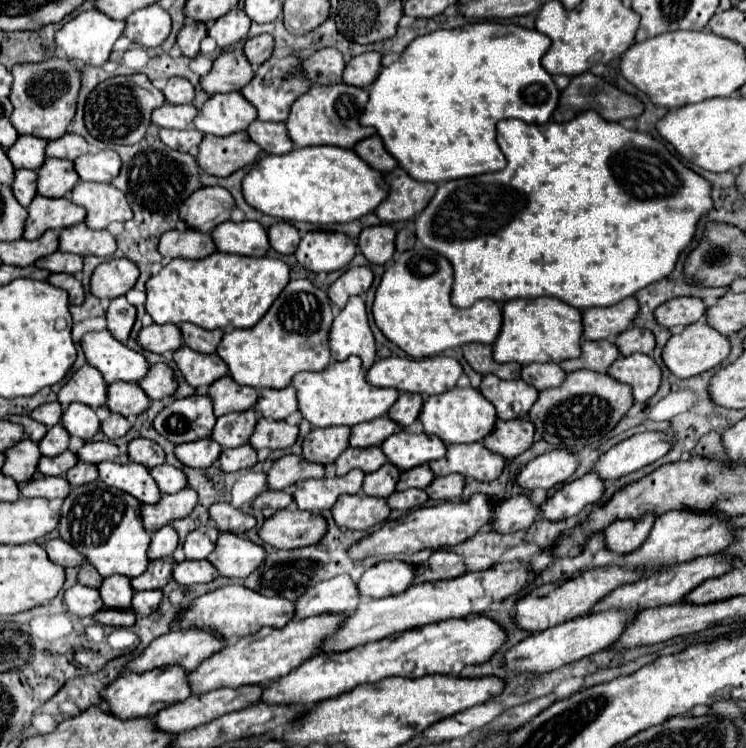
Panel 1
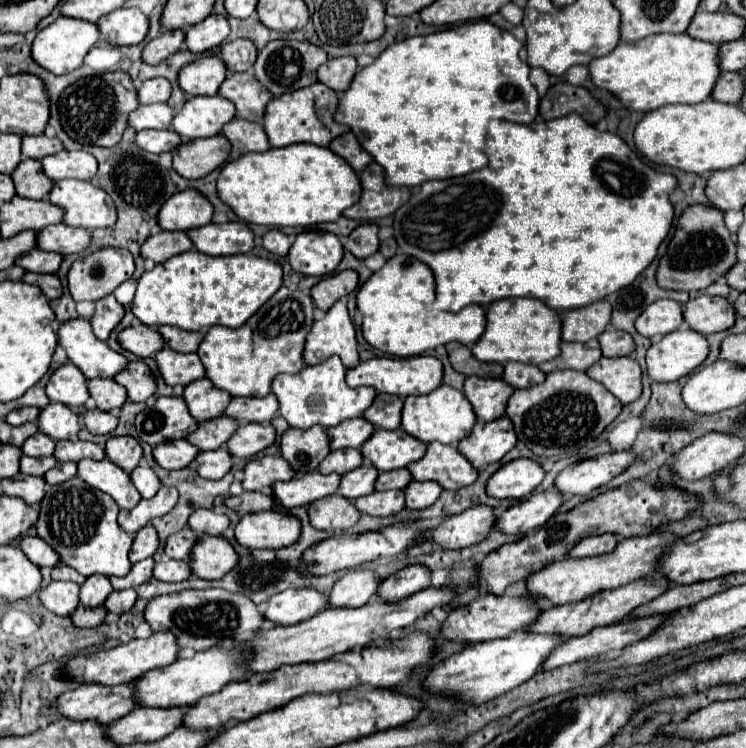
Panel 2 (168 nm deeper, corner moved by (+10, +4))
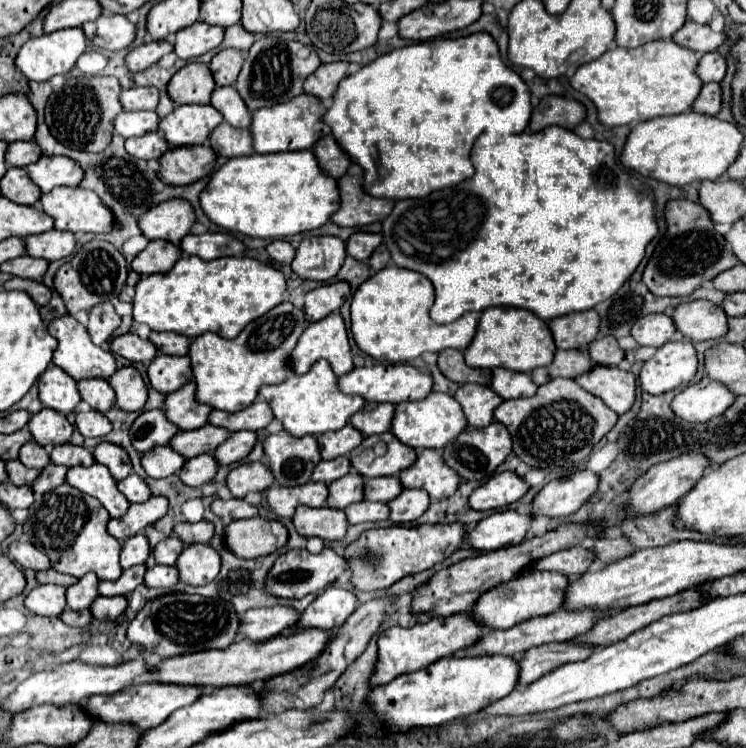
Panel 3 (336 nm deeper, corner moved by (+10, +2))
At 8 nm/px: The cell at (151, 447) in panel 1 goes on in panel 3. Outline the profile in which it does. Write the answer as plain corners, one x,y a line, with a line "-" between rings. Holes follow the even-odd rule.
100,442
94,450
94,460
98,464
104,464
114,480
122,480
132,472
132,464
130,458
126,454
124,448
110,444
110,442

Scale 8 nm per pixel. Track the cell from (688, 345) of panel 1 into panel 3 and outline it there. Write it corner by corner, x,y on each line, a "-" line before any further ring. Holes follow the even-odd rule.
668,342
664,346
660,346
654,354
652,360
648,360
642,370
640,370
640,388
642,392
648,392
652,396
656,394
664,394
668,390
678,388
680,384
688,384
694,374
698,370
698,358
696,358
696,350
694,346
688,344
680,344
680,342

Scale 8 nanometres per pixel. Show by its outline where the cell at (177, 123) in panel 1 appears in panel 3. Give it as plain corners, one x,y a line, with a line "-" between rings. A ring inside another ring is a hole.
120,112
114,118
114,130
122,138
144,136
158,130
158,116
154,112

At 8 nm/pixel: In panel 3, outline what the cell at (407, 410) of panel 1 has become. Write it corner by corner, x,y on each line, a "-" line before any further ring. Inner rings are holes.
368,402
368,404
364,404
362,410
352,414
350,424
356,430
360,430
360,434
364,434
364,436
382,434
382,432
390,430
392,414
394,414
392,404
372,404
372,402

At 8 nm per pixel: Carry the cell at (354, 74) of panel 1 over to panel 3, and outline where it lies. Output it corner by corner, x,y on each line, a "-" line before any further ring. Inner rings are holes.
332,62
332,64
320,64
314,74
310,74
304,82
304,92
312,94
320,100
332,98
338,82
346,76
348,62

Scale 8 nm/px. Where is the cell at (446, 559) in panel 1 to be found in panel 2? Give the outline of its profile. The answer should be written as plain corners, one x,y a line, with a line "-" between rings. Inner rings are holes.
412,564
412,566
402,568
400,572
392,574
390,578
386,578
380,584
378,596
382,600
396,602
396,600
402,600
402,598
410,596
412,592
428,588
430,580
432,580
432,570
428,566
424,566
424,564

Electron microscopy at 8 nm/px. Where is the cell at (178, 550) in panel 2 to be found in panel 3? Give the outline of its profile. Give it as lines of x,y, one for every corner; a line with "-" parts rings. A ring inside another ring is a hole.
170,536
170,538
166,538
164,542
156,544
156,548
154,548
156,564
174,566
174,564
176,564
176,560
178,560
178,556
180,556
180,552
182,552
182,548
184,548
184,544
182,544
182,542
178,542
178,538
176,538
176,536

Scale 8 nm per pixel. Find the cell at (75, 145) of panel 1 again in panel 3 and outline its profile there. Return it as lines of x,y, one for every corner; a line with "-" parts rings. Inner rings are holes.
10,142
6,150
6,164
16,168
26,168
32,162
38,162
42,156
36,142

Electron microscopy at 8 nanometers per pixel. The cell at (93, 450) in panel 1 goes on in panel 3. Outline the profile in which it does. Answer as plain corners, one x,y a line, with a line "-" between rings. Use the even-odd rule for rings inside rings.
60,444
60,446
54,446
54,450
50,452
50,462
72,468
72,466
92,466
94,458
84,446

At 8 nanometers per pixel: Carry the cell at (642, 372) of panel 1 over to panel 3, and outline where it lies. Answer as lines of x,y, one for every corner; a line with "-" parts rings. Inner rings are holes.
594,366
590,372
578,376
576,382
592,396
602,398
616,414
628,412
634,404
636,378
632,372
624,372
616,366

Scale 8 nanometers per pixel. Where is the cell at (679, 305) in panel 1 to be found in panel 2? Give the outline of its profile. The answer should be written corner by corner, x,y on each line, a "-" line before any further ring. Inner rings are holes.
656,300
636,318
636,330
642,336
654,338
656,334
668,334
672,330
678,330
682,322
684,322
684,310
680,302

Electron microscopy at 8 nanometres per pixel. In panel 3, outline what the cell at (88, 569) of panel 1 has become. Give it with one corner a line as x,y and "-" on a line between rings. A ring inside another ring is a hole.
50,568
50,570
44,570
44,572
38,572
38,574
36,574
36,580
38,580
38,584
48,584
48,582
52,582
52,584
62,584
62,586
70,586
70,584
76,582
74,576
60,574
60,572
52,570
52,568

